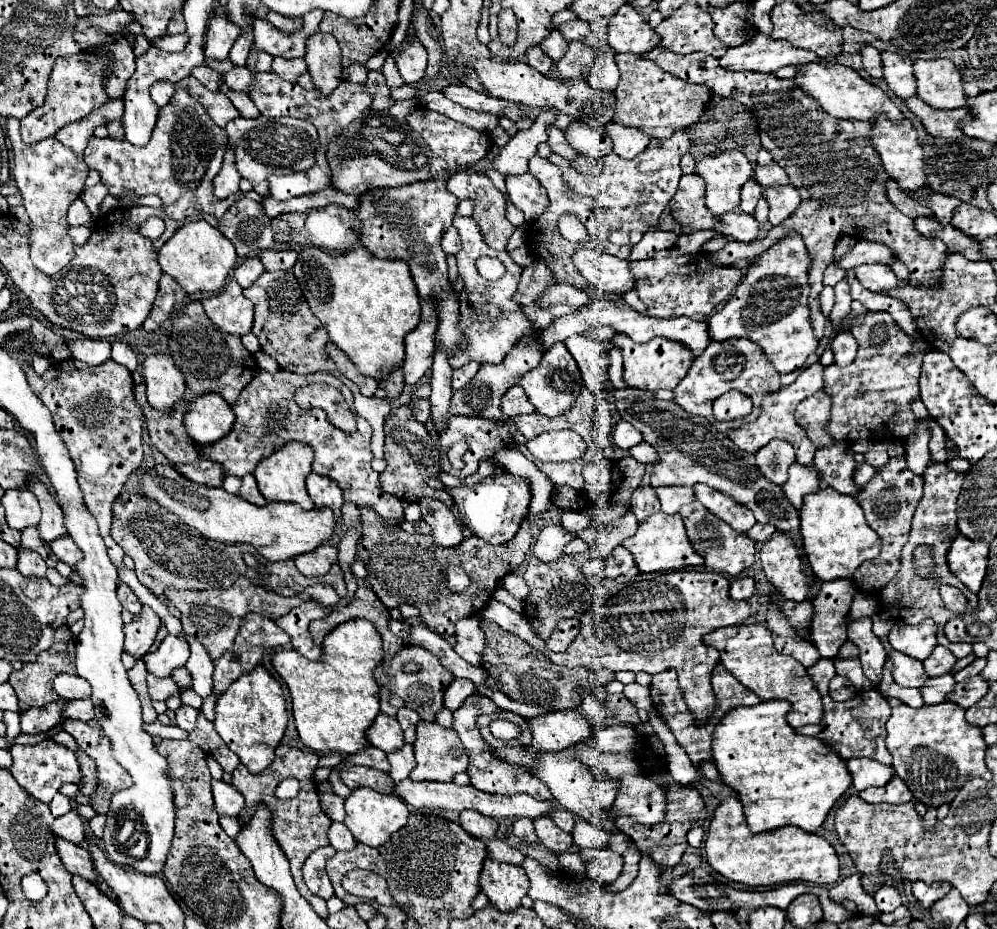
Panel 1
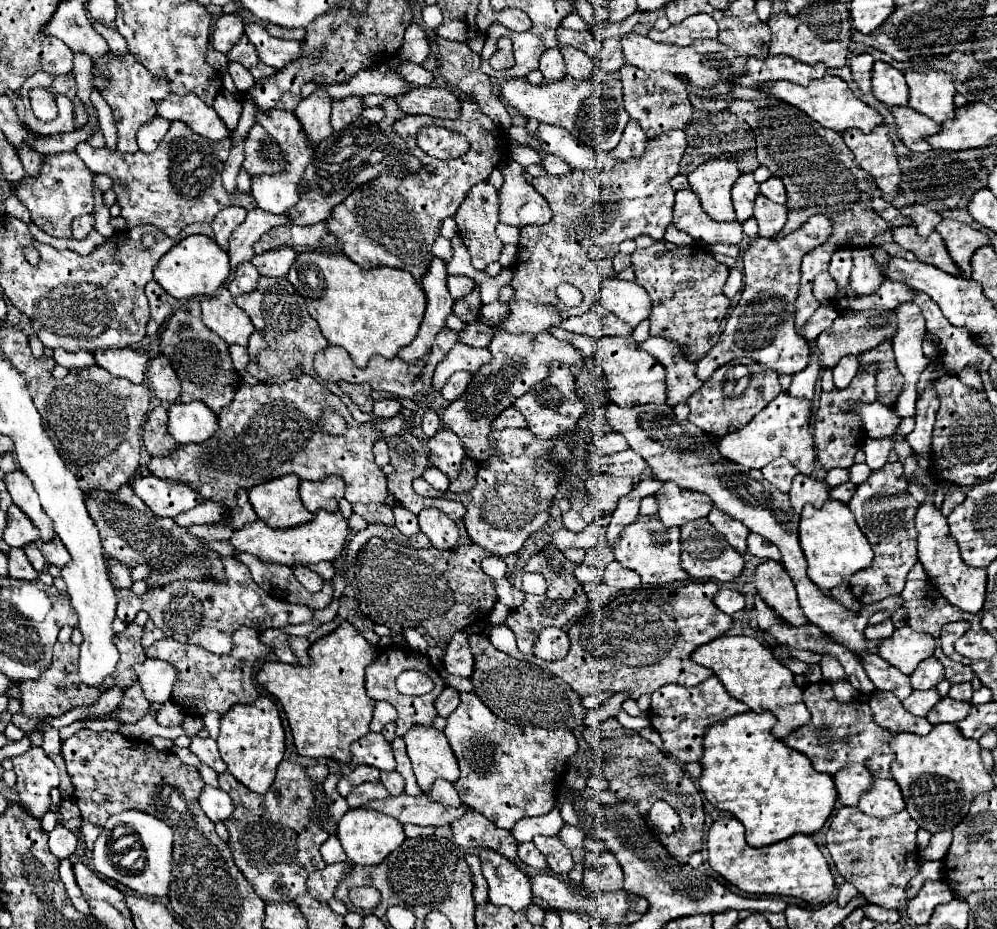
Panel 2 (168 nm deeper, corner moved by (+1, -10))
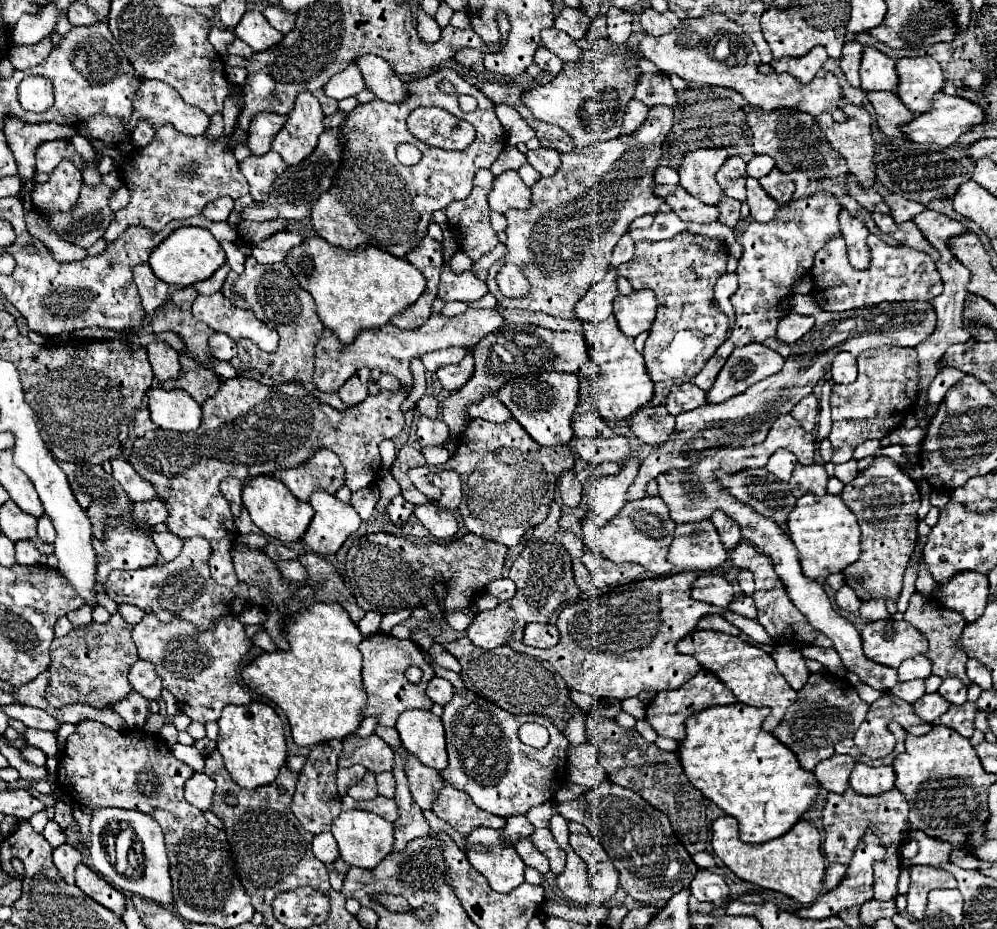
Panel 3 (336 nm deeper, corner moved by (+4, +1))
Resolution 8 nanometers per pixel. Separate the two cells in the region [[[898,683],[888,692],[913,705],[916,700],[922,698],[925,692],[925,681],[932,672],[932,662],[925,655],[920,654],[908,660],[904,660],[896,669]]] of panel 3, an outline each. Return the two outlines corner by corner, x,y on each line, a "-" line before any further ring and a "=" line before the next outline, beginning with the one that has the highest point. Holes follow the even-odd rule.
920,654
919,656
914,656
914,658
904,660
896,669
896,673
898,683
916,679
926,681
926,678
933,675
932,662
925,655
=
921,679
896,683
888,692
911,705
913,705
916,700
919,700
919,698
922,698
924,694
927,694
927,692
925,692
925,680

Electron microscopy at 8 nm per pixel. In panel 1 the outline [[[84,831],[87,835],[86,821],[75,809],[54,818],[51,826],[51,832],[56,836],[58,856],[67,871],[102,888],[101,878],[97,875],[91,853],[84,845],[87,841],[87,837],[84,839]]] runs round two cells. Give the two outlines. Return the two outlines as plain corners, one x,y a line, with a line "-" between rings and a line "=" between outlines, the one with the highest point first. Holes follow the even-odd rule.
75,809
54,818
51,826
51,832
54,832
56,838
76,845
84,845
86,843
87,837
84,839
84,831
87,835
86,821
83,820
83,817
=
56,838
56,850
62,864
66,866
70,874
91,881
98,888
103,887
101,878
99,878
97,870
95,870
91,853
87,850
86,845
70,844
66,840

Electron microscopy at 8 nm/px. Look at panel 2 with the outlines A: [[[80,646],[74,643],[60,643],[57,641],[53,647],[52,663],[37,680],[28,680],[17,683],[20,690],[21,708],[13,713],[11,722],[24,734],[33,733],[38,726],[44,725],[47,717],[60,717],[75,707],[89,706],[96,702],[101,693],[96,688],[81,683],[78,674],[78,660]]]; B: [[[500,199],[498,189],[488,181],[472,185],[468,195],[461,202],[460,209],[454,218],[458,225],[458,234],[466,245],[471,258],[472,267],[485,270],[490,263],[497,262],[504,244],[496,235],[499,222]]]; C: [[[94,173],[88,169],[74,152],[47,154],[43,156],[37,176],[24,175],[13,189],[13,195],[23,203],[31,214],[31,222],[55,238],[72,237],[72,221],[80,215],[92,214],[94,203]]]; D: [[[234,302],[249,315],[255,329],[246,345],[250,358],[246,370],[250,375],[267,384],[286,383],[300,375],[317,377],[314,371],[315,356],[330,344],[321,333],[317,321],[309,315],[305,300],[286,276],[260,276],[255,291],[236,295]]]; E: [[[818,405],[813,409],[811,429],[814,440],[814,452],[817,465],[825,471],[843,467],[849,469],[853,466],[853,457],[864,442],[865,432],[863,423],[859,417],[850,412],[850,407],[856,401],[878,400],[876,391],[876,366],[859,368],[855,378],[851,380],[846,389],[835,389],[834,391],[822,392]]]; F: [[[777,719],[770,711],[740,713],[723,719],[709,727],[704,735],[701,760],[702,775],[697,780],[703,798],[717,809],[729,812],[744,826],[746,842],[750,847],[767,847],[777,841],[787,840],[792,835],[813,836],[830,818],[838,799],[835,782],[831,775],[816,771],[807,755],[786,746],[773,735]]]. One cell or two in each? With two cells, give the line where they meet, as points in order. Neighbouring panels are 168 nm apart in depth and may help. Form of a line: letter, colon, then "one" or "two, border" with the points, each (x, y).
A: one
B: one
C: one
D: one
E: one
F: one

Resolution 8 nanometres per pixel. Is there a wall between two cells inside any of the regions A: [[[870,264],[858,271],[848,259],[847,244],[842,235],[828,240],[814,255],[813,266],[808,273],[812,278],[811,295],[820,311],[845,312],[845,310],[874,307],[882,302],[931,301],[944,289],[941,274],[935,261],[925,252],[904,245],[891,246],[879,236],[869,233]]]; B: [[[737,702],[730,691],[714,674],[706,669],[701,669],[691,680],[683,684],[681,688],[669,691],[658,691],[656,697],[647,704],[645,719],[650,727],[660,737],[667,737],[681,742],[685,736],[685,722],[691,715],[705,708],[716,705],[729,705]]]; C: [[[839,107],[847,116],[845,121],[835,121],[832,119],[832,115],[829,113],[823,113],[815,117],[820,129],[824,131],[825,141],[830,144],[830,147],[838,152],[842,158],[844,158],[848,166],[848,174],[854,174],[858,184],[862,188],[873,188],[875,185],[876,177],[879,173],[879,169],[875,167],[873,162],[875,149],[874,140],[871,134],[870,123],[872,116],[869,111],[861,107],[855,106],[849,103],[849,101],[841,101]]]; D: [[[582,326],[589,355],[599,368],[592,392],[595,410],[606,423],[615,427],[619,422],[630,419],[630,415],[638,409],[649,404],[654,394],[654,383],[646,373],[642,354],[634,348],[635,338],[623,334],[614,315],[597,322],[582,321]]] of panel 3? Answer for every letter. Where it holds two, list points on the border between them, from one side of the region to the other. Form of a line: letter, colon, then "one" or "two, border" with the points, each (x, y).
A: one
B: one
C: one
D: one

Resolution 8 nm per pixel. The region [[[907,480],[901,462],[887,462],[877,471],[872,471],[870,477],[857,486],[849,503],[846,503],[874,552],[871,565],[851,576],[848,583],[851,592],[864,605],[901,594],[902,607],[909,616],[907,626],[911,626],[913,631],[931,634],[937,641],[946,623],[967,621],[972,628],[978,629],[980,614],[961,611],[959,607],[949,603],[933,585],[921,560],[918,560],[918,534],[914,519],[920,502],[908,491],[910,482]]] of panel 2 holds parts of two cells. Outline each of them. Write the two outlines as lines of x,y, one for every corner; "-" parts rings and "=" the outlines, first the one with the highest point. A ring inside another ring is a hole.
887,462
877,471
872,471
870,477
857,486
849,503
846,503
874,552
871,565
854,573
848,583
857,601
864,605
900,595
907,574
918,560
918,534
914,519
920,502
908,491
910,482
907,480
901,462
=
917,560
912,569
910,569
906,577
905,586
900,594
903,598
902,607
909,616
907,619
907,626
911,626
913,631
931,634
934,639
939,641
940,631
942,631
946,623
967,621
972,628
980,628
980,614
961,611
959,607
949,603
946,597
943,597
937,590
937,587
933,585
929,574
927,574
925,567
921,564
921,560

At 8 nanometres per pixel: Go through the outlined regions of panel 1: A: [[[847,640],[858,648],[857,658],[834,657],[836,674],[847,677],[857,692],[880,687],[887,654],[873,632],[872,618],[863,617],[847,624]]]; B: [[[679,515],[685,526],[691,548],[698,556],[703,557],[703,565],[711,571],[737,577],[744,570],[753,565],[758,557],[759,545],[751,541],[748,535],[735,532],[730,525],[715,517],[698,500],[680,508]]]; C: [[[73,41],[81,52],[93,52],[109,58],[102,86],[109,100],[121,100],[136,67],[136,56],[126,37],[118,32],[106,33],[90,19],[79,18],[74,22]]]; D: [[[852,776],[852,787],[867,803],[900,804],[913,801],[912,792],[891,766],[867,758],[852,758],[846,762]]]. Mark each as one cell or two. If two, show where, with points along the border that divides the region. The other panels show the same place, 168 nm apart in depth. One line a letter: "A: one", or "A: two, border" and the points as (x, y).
A: two, border (857, 657), (863, 673), (876, 686)
B: one
C: one
D: two, border (894, 773), (884, 784), (870, 786), (859, 792)

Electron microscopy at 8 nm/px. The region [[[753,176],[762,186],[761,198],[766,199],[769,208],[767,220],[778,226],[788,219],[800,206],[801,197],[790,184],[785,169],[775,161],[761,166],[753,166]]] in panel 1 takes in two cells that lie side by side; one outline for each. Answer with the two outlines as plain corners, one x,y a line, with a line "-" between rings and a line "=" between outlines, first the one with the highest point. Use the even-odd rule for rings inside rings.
775,161
765,166
755,164
755,166
753,166
753,176
762,188
779,187
790,184
785,169
=
791,184
779,187
762,188
761,198
766,199
769,208
767,220
778,226
788,219
800,206
801,197

